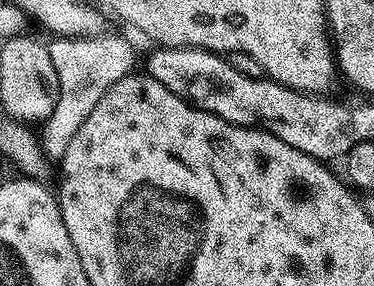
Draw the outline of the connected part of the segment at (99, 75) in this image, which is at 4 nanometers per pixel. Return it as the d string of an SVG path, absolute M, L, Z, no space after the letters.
M112 33L74 39L57 37L52 42L48 48L51 61L55 61L55 73L59 73L59 101L51 117L44 120L39 138L46 156L50 160L59 161L63 153L67 153L67 145L71 145L71 137L79 133L79 125L83 125L91 109L99 105L99 97L103 97L103 93L107 93L115 81L134 70L133 47L123 36Z

